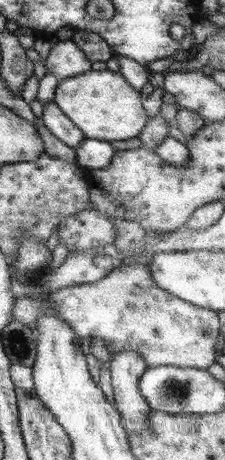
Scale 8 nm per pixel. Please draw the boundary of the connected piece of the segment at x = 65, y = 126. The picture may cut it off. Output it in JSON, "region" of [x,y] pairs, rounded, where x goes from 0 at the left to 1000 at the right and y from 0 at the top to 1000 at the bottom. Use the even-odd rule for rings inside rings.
{"region":[[[244,222],[191,233],[187,265],[276,311],[324,324],[364,315],[364,307],[387,302],[382,293],[316,265],[293,248],[276,243]]]}

